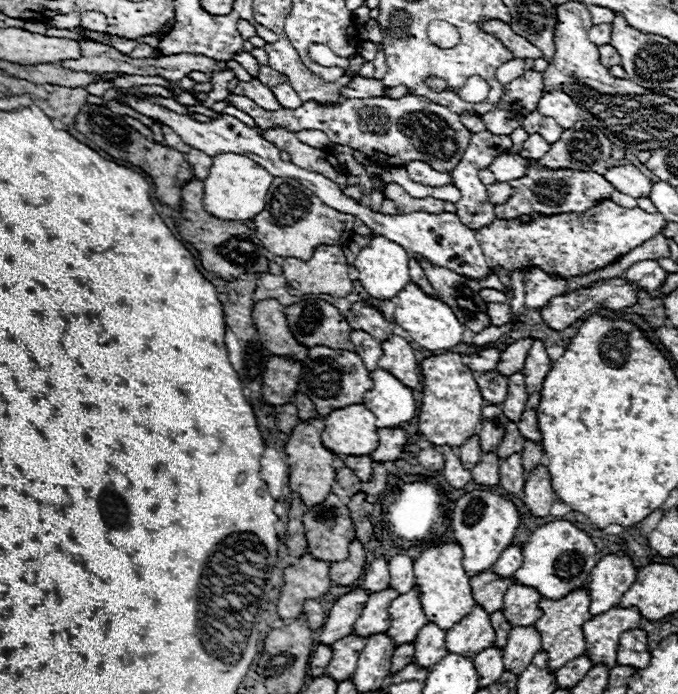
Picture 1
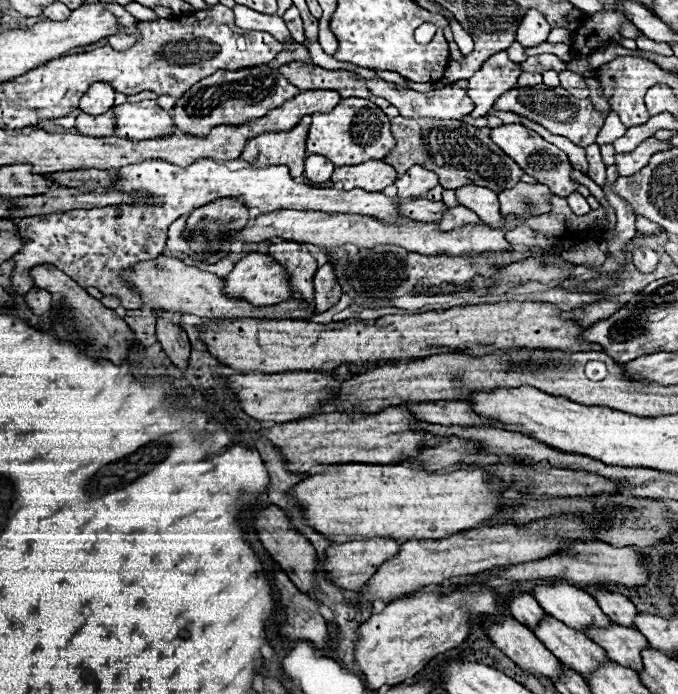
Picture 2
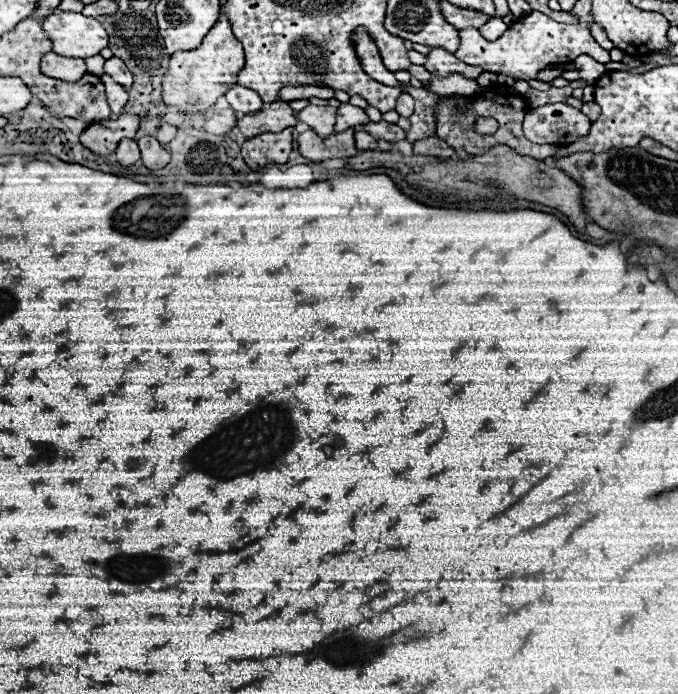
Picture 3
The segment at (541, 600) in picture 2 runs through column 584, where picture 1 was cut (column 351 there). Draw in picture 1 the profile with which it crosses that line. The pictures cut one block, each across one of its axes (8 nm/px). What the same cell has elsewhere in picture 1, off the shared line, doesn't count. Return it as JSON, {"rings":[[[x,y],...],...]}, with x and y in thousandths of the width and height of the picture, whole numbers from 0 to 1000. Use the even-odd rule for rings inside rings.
{"rings":[[[525,847],[507,859],[501,859],[493,867],[493,873],[487,876],[481,899],[472,905],[469,928],[490,931],[496,922],[519,914],[519,902],[528,893],[540,865],[543,865],[543,856],[534,853],[534,847]]]}

